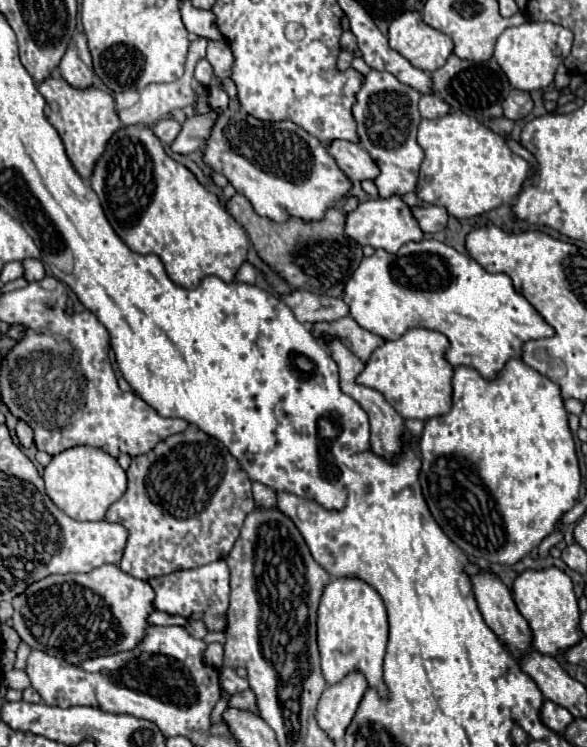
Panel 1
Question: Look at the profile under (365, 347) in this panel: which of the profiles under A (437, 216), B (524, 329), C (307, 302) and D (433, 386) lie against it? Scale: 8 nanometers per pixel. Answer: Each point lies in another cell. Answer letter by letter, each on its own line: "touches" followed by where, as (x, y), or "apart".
A: apart
B: touches (365, 328)
C: touches (329, 321)
D: touches (374, 350)

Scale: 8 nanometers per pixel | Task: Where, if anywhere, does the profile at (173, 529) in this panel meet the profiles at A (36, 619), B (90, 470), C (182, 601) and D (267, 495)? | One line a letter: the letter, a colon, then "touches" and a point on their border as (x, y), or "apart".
A: touches (131, 574)
B: touches (120, 497)
C: touches (185, 569)
D: touches (252, 495)

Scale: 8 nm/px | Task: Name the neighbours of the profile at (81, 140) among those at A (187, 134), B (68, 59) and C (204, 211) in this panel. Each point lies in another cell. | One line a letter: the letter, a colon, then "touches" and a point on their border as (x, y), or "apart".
A: apart
B: touches (70, 84)
C: touches (102, 153)

